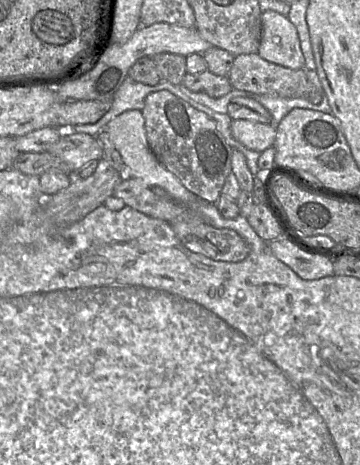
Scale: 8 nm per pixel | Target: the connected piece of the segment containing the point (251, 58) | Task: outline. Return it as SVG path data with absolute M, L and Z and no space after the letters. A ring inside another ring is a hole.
M258 53L235 56L229 73L229 81L233 89L254 94L281 98L303 98L313 104L319 104L321 102L321 95L308 80L305 67L298 70L290 69L271 63L260 57Z

